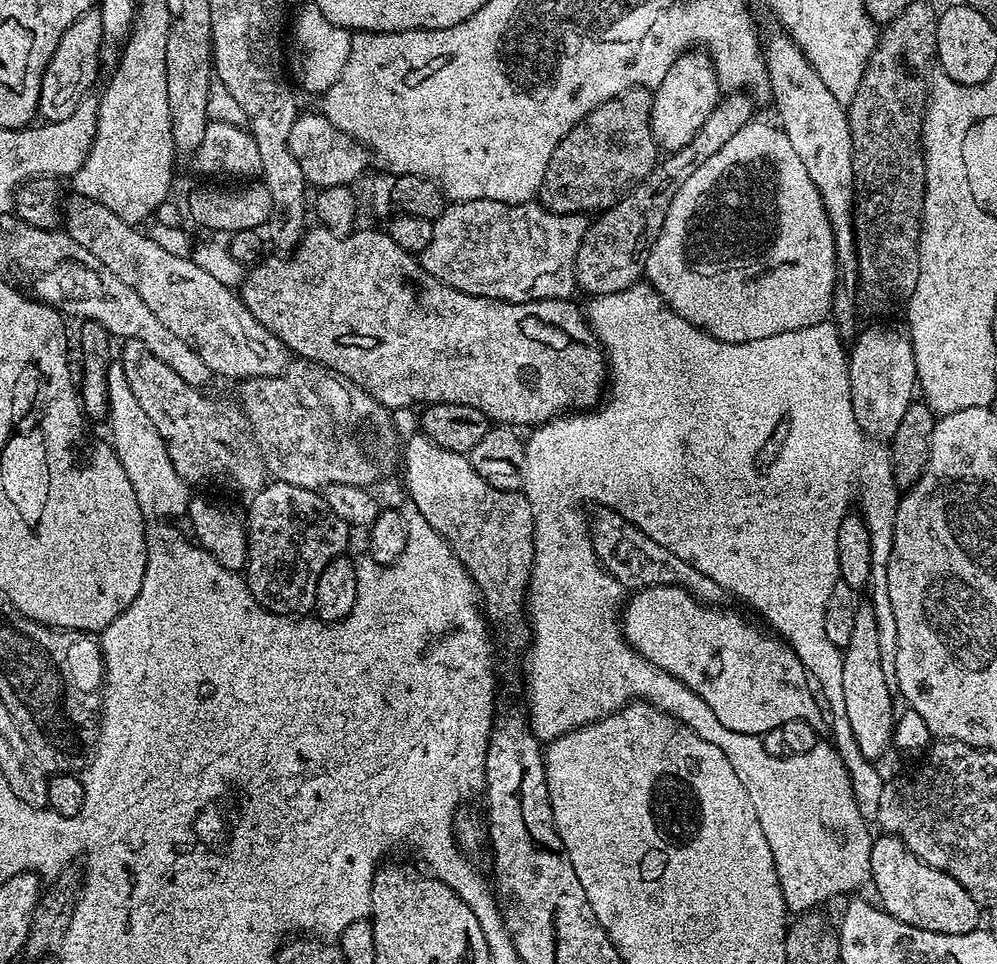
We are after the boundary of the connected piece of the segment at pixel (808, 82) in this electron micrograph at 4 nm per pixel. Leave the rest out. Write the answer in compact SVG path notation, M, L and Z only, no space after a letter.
M787 34L772 36L763 45L766 57L768 83L771 99L776 99L776 112L780 115L779 127L783 128L790 146L802 158L810 182L822 198L822 206L834 234L836 247L836 289L832 295L831 319L839 329L841 337L857 335L856 283L860 277L856 257L856 175L854 174L854 146L850 138L850 122L845 105L826 86L824 77L806 58L806 54Z

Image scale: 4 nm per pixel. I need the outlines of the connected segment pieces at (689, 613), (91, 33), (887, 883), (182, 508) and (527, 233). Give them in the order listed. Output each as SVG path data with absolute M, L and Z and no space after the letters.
M673 584L637 588L627 597L622 608L624 643L642 658L654 662L654 666L666 670L666 674L690 686L690 690L698 694L710 710L714 710L718 722L722 722L726 730L760 736L772 727L790 722L790 718L802 718L802 722L823 725L820 704L812 693L808 671L797 658L795 647L775 635L767 636L746 617L736 612L723 612L722 609L697 600L684 588Z
M96 10L78 17L66 30L66 34L62 34L62 38L46 66L44 77L40 79L40 107L38 112L41 117L44 115L45 121L51 122L70 118L70 114L74 114L74 110L84 101L85 96L93 91L92 87L95 86L96 79L100 76L100 44L103 45L104 43L102 22L99 11Z
M877 835L873 839L869 858L872 867L870 884L876 887L875 899L879 907L898 918L898 922L906 922L918 930L930 930L938 934L966 934L981 927L981 905L976 904L974 898L970 898L970 894L966 894L966 890L958 886L954 878L950 878L950 874L934 870L934 866L910 854L910 850L906 850L898 837Z
M113 362L108 368L107 424L112 431L111 446L122 462L122 470L126 470L126 478L130 478L134 486L134 494L140 507L148 514L161 512L164 516L183 517L188 511L190 485L174 468L162 434L154 430L154 422L150 422L142 406L138 406L138 398L134 398L134 390L130 390L122 366L118 362Z
M457 200L449 203L443 210L443 214L433 223L433 233L430 245L427 249L418 254L423 268L428 274L434 278L438 278L443 284L450 285L451 288L456 287L456 278L464 278L466 274L458 274L458 272L470 272L470 266L476 266L476 254L480 252L480 248L492 248L492 300L505 300L511 304L521 304L522 302L534 302L535 300L567 300L577 291L575 278L575 258L578 255L578 248L582 246L585 236L588 232L590 220L584 214L558 214L552 212L548 208L543 208L538 202L529 202L527 204L503 204L502 202L494 202L493 200Z

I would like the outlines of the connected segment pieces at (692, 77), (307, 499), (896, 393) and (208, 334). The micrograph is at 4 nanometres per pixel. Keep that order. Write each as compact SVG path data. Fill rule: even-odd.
M707 51L680 53L679 58L672 61L666 78L655 88L652 97L652 133L657 145L668 154L686 146L702 129L721 97L722 89L716 77L716 67L712 65L712 57Z
M279 482L265 483L264 487L259 492L255 493L251 497L252 505L248 508L248 514L246 513L246 523L248 532L248 560L246 565L246 579L248 582L248 589L250 594L254 594L256 603L267 610L267 612L273 612L279 616L294 616L301 617L309 615L315 606L315 590L318 586L319 575L322 574L322 570L325 570L327 564L336 556L345 555L346 547L348 544L348 532L350 533L350 526L342 518L338 518L338 514L334 514L334 510L330 510L330 506L327 502L320 504L323 495L320 499L316 500L316 497L321 494L315 488L303 488L302 486L290 486L289 484L282 484Z
M876 322L873 328L863 329L847 353L854 418L865 436L877 442L892 441L906 410L914 403L912 395L918 392L912 335L907 327L892 323L896 322Z
M79 194L65 199L62 204L62 228L78 246L90 250L110 274L118 274L126 286L130 286L150 306L150 311L162 321L162 326L170 326L170 331L178 334L186 346L190 346L206 362L206 366L217 377L229 376L235 382L243 382L259 376L277 376L290 363L290 353L286 345L269 328L262 326L254 314L245 306L243 300L233 289L218 282L217 274L208 274L187 255L179 256L168 248L163 248L156 240L151 240L139 227L127 224L118 214L106 210L98 202Z

